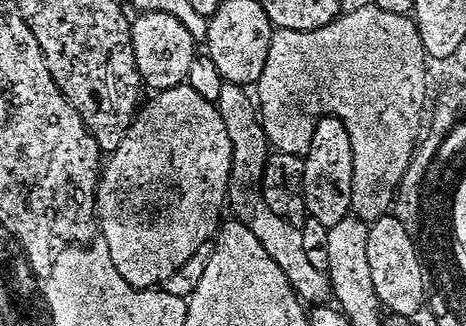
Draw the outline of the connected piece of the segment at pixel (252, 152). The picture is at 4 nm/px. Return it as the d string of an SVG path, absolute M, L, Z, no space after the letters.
M222 83L219 90L219 98L215 102L219 114L223 118L223 126L227 126L227 138L231 138L231 174L229 175L229 191L227 193L227 204L231 209L232 215L243 226L247 226L247 230L251 230L251 234L255 234L255 238L259 238L259 242L263 246L263 250L267 250L267 254L271 254L271 259L279 262L279 270L283 270L283 274L287 274L287 282L295 290L297 297L306 305L316 306L319 304L329 304L333 300L333 287L329 285L329 273L315 270L315 266L311 266L307 253L303 251L303 234L300 228L291 226L291 222L283 222L283 218L271 214L271 209L267 206L267 202L263 200L261 193L261 179L263 178L265 163L271 151L269 147L269 139L261 125L261 114L255 103L254 97L249 96L244 87L239 84Z

